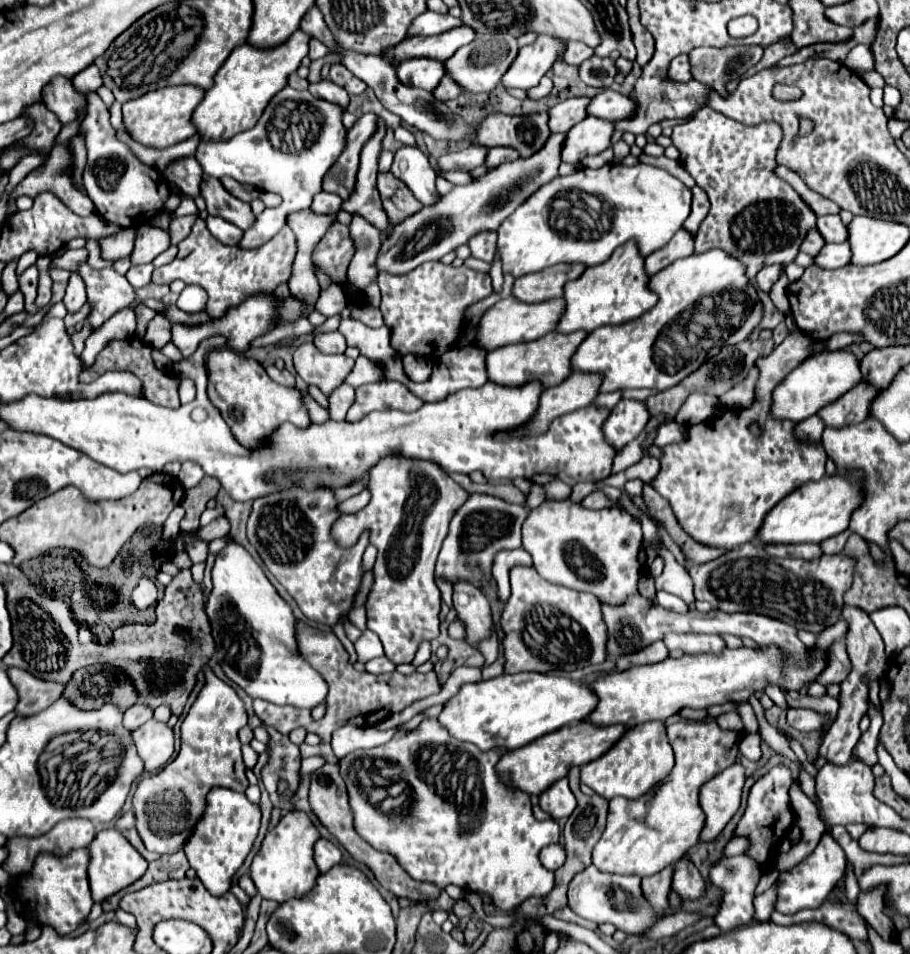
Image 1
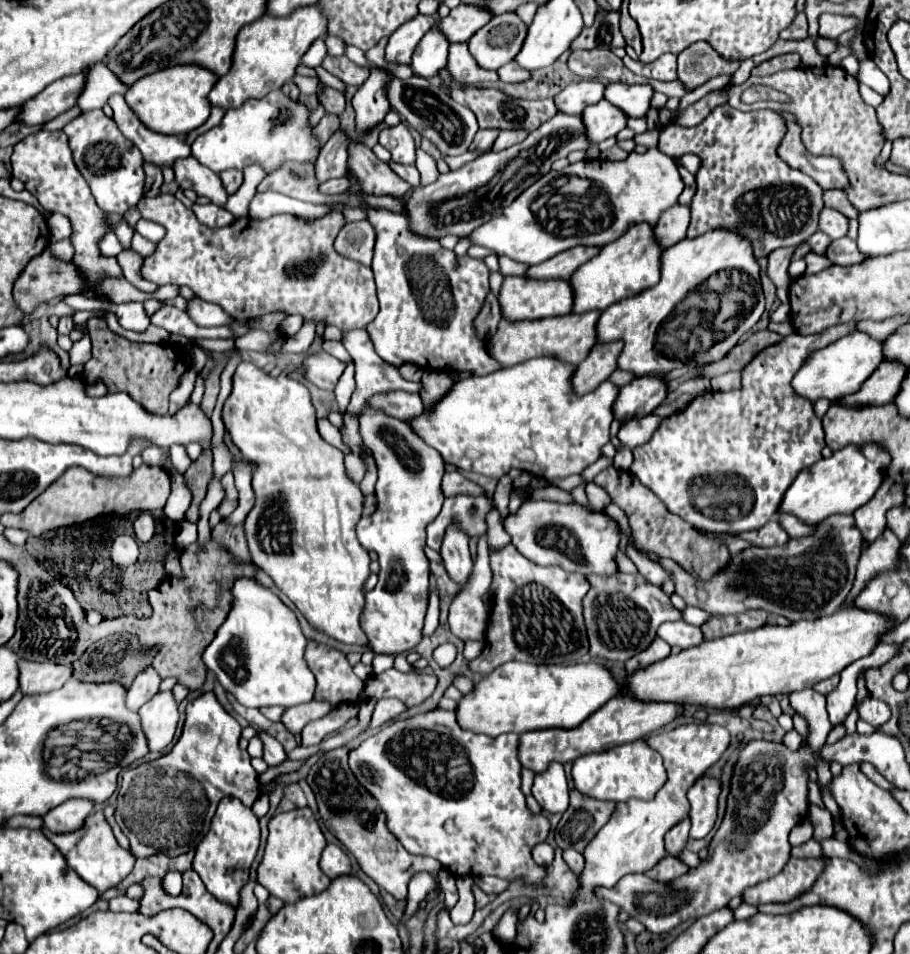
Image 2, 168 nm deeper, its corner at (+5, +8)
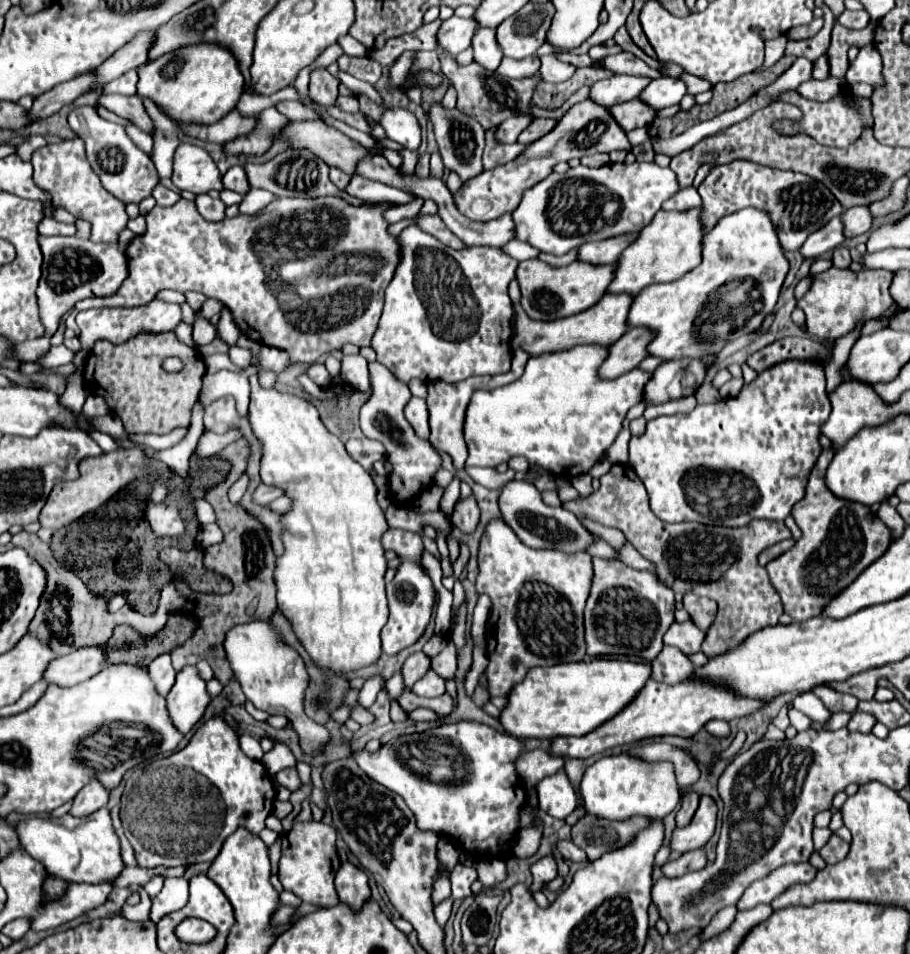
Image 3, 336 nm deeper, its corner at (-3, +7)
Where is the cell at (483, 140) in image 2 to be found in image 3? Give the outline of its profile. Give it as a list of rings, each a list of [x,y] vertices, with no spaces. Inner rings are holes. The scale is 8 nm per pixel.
[[[520,114],[520,116],[512,116],[508,118],[506,122],[500,124],[500,128],[496,130],[496,138],[500,142],[506,142],[506,144],[514,144],[520,136],[520,132],[532,122],[532,116],[530,114]]]

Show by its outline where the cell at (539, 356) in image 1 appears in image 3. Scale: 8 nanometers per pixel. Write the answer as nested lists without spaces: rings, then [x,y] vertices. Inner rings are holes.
[[[604,294],[598,304],[594,304],[590,310],[584,310],[580,314],[552,320],[552,322],[538,322],[528,318],[528,314],[520,308],[520,304],[514,304],[514,340],[512,348],[522,346],[528,354],[544,354],[544,352],[558,352],[568,350],[578,344],[614,344],[622,334],[628,330],[628,310],[632,304],[632,294]]]

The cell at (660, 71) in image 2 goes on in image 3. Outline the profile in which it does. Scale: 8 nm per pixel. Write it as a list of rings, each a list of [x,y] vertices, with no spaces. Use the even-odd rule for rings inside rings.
[[[618,52],[614,56],[608,56],[602,60],[602,70],[608,70],[612,74],[632,74],[632,76],[648,76],[648,78],[660,78],[662,74],[654,68],[650,68],[646,62],[636,58],[632,52]]]

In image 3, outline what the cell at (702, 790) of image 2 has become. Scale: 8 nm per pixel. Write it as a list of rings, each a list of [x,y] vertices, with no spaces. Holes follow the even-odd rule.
[[[702,796],[700,798],[700,806],[692,818],[692,824],[684,826],[684,828],[674,828],[672,832],[672,840],[670,840],[670,848],[672,852],[688,852],[688,850],[696,850],[700,846],[704,846],[712,834],[714,834],[714,826],[716,826],[716,804],[710,796]]]

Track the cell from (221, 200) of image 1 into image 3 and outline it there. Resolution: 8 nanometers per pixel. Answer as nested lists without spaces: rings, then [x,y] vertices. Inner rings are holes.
[[[180,142],[174,152],[172,182],[176,188],[194,194],[222,190],[222,178],[212,156],[204,148],[188,142]]]

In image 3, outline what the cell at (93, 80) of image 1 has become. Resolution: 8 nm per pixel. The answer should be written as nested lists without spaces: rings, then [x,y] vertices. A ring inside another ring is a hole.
[[[130,70],[130,72],[122,74],[120,78],[108,82],[108,86],[104,86],[104,92],[106,94],[118,92],[118,94],[124,94],[124,96],[134,96],[136,94],[136,82],[138,82],[136,70]]]

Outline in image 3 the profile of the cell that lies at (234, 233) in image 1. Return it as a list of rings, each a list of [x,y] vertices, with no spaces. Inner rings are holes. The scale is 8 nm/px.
[[[200,194],[200,196],[196,196],[196,206],[198,206],[198,212],[210,222],[218,222],[224,218],[226,206],[222,200],[214,200],[208,194]]]

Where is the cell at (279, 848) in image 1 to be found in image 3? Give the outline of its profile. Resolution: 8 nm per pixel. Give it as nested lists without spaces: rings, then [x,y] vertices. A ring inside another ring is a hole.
[[[294,822],[294,828],[282,836],[282,858],[280,858],[280,882],[284,890],[300,896],[304,902],[328,908],[336,906],[338,894],[334,888],[334,876],[340,868],[336,852],[336,830],[322,822]]]

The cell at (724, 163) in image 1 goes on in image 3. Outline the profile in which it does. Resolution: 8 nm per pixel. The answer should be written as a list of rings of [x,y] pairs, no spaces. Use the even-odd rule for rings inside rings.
[[[734,160],[724,166],[714,166],[706,180],[698,186],[698,194],[702,198],[704,230],[714,228],[720,218],[736,210],[754,206],[766,210],[772,222],[780,228],[780,244],[784,250],[800,250],[808,234],[820,230],[844,210],[822,182],[816,182],[806,174],[784,172],[748,160]]]

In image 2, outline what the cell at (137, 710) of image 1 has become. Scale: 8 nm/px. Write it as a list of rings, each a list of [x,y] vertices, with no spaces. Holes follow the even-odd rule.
[[[148,667],[146,671],[142,671],[142,673],[134,679],[132,687],[128,689],[126,707],[128,707],[130,711],[138,711],[146,701],[150,701],[150,699],[158,693],[160,681],[162,681],[162,679],[158,677],[158,673],[156,673],[152,667]]]

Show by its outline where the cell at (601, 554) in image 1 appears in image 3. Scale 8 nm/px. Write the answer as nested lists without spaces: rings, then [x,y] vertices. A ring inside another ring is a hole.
[[[526,480],[506,482],[504,488],[500,490],[498,506],[500,506],[502,520],[530,548],[556,548],[562,552],[578,552],[578,550],[586,550],[586,546],[594,542],[592,534],[588,534],[588,530],[580,524],[580,520],[572,512],[564,510],[562,506],[558,508],[546,506],[536,486]]]

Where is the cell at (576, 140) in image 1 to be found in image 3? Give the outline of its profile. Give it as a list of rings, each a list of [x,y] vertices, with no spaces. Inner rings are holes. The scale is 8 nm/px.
[[[640,98],[616,104],[610,108],[610,112],[626,132],[634,128],[646,128],[658,116],[658,112],[652,106],[648,106],[646,102],[642,102]]]

